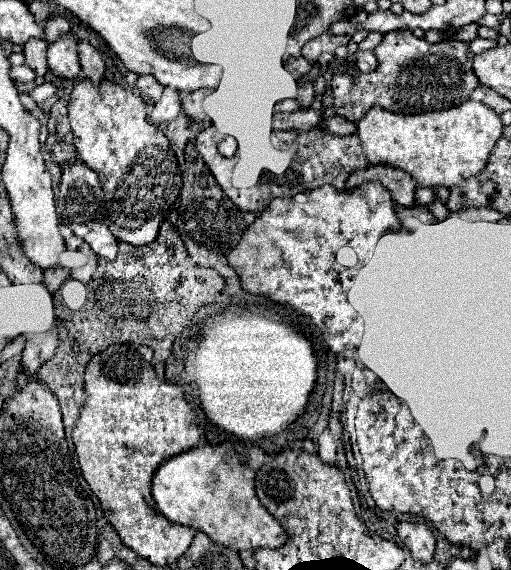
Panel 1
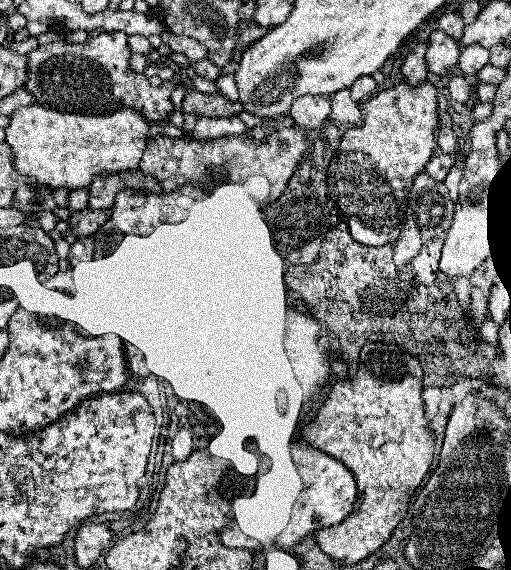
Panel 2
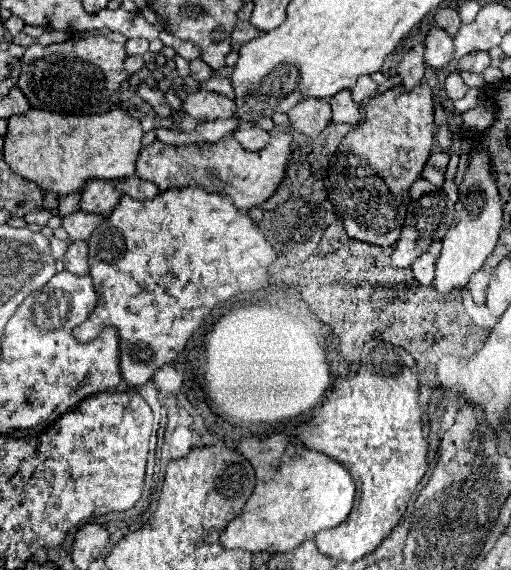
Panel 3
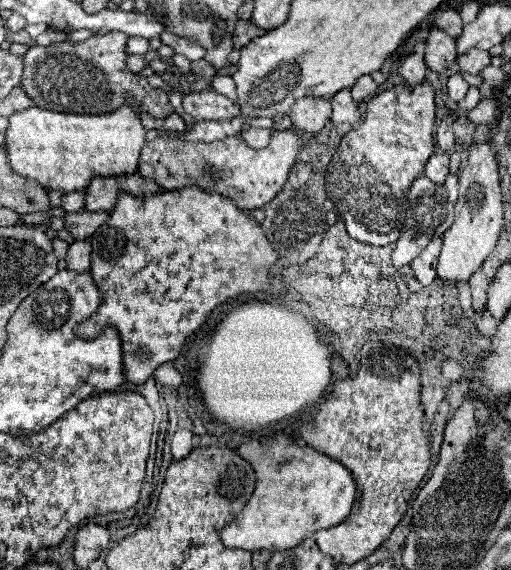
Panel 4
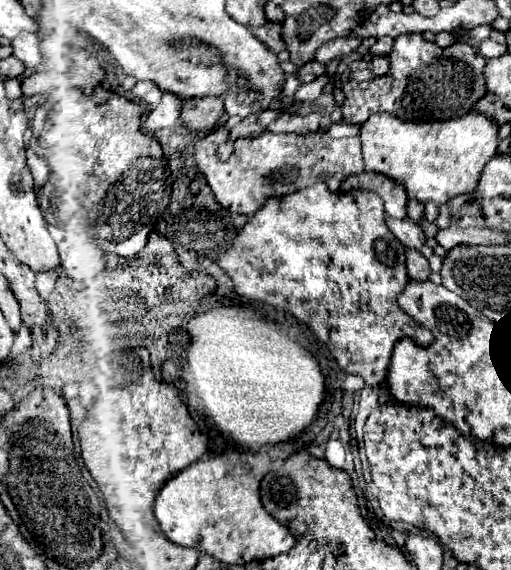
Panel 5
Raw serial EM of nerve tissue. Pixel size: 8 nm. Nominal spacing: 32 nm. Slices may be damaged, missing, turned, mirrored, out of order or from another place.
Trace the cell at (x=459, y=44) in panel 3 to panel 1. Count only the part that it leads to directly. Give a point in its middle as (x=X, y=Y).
(x=6, y=14)

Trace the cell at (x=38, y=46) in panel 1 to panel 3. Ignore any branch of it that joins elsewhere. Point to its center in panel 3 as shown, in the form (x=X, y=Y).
(x=477, y=63)

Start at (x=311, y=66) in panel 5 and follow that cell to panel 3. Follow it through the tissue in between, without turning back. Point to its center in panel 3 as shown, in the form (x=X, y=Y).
(x=201, y=71)

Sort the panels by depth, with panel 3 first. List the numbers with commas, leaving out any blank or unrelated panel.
3, 4, 2, 5, 1

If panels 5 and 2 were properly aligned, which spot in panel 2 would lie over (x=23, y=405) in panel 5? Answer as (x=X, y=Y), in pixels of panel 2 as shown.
(x=495, y=409)

